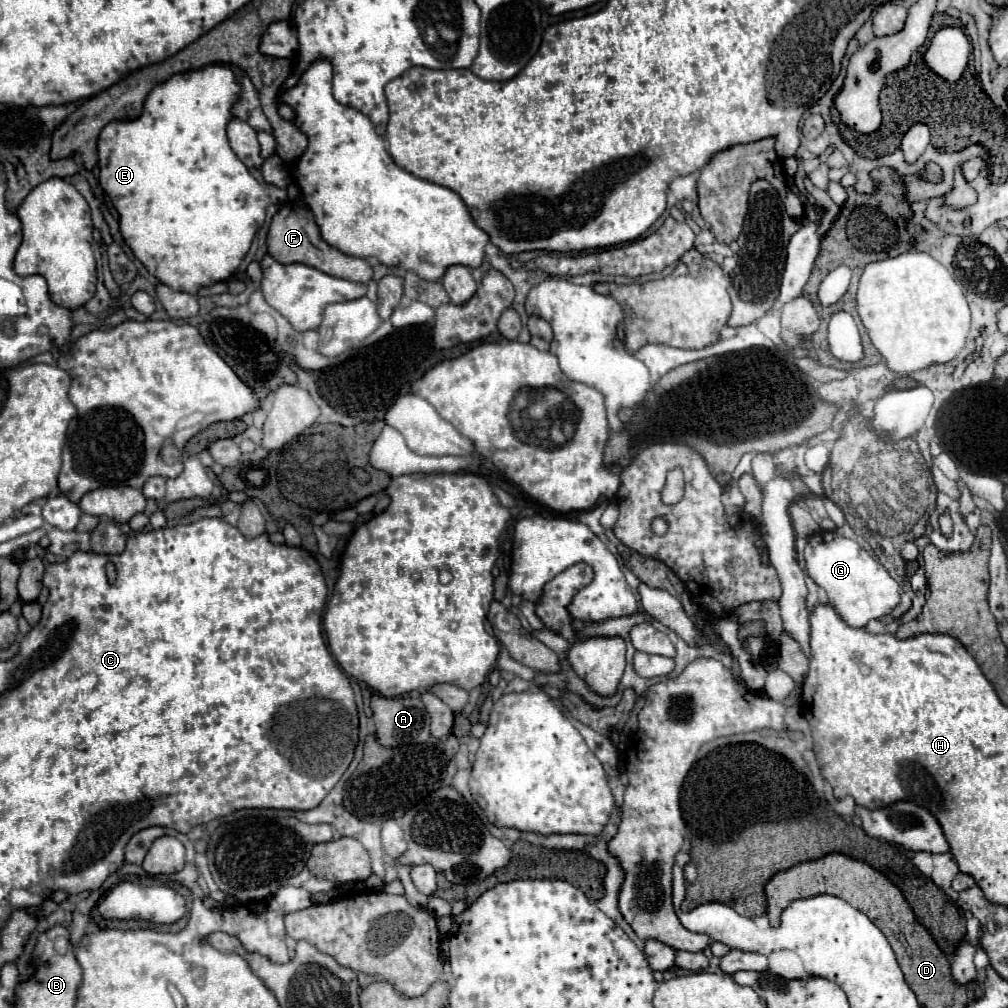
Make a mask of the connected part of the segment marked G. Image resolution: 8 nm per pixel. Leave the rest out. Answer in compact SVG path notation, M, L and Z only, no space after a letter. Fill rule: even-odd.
M819 531L807 541L805 571L825 589L829 605L849 627L865 627L869 621L889 615L899 605L899 583L887 573L889 564L873 557L857 541L845 539L837 531Z

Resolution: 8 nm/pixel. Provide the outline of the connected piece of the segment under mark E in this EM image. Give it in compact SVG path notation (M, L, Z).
M211 63L157 85L137 119L111 121L99 135L99 183L119 211L123 241L151 275L175 291L197 295L203 287L227 281L263 225L267 205L283 205L288 200L286 189L259 183L229 147L227 123L235 117L233 105L241 95L239 75L229 65Z

